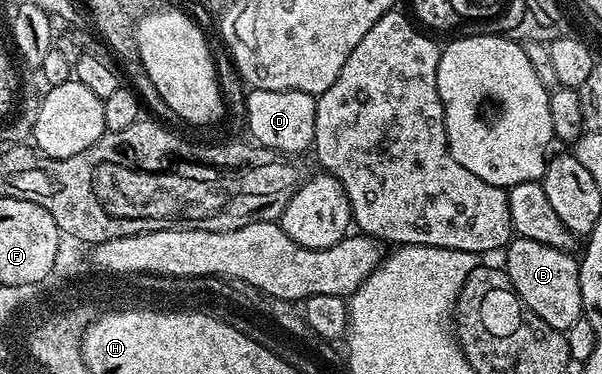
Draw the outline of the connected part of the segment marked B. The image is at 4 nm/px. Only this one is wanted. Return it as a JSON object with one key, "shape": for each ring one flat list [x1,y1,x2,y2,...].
{"shape":[[516,236,506,246,507,278,513,283,517,295,533,312,549,327,571,329,583,317,581,303,581,283,579,282,579,261,571,258,572,254,564,249,545,247,545,243,537,243,533,239]]}

